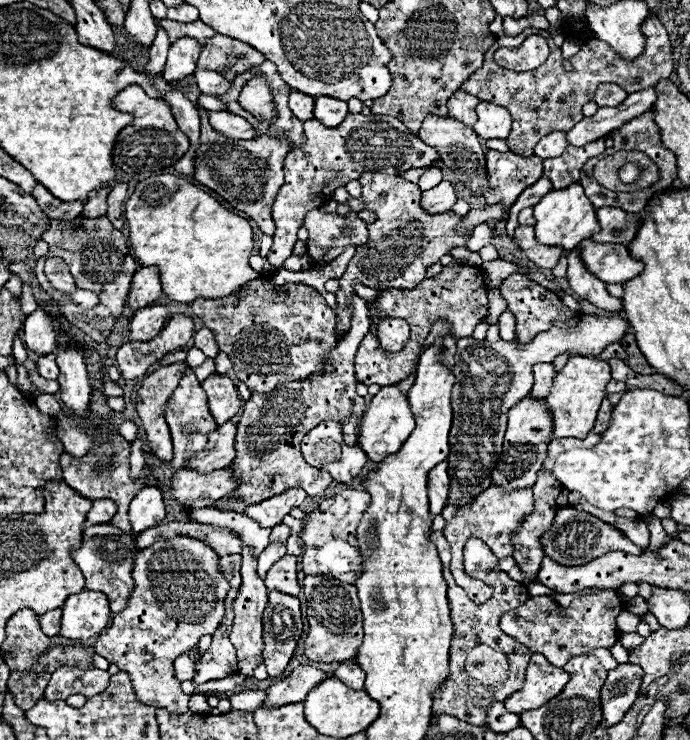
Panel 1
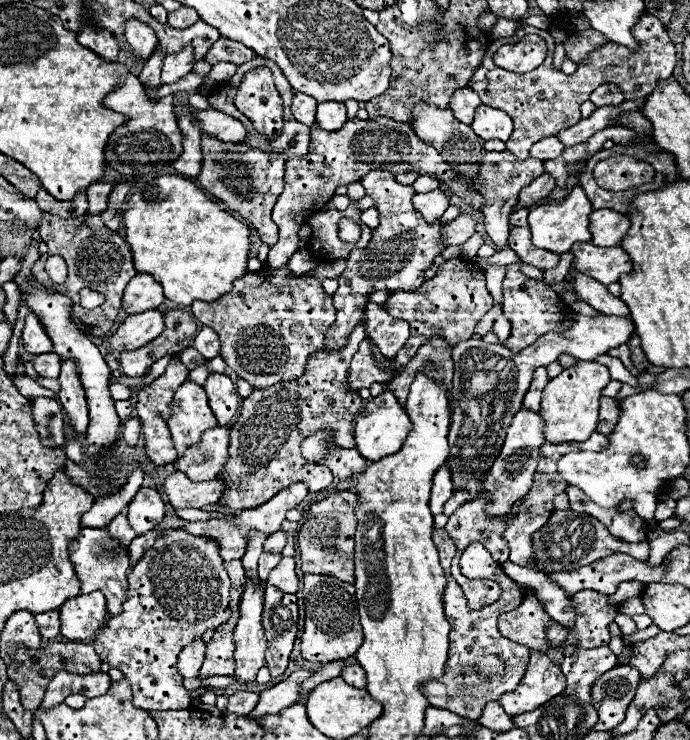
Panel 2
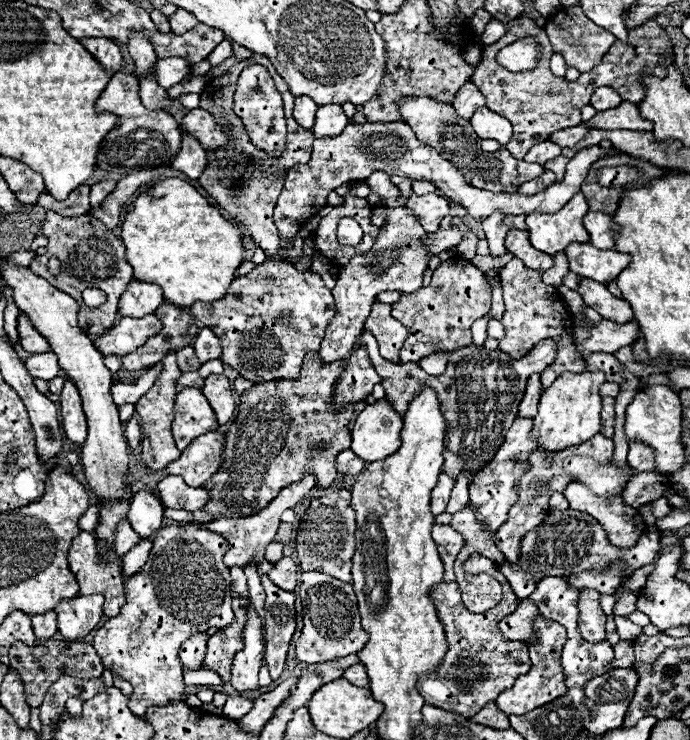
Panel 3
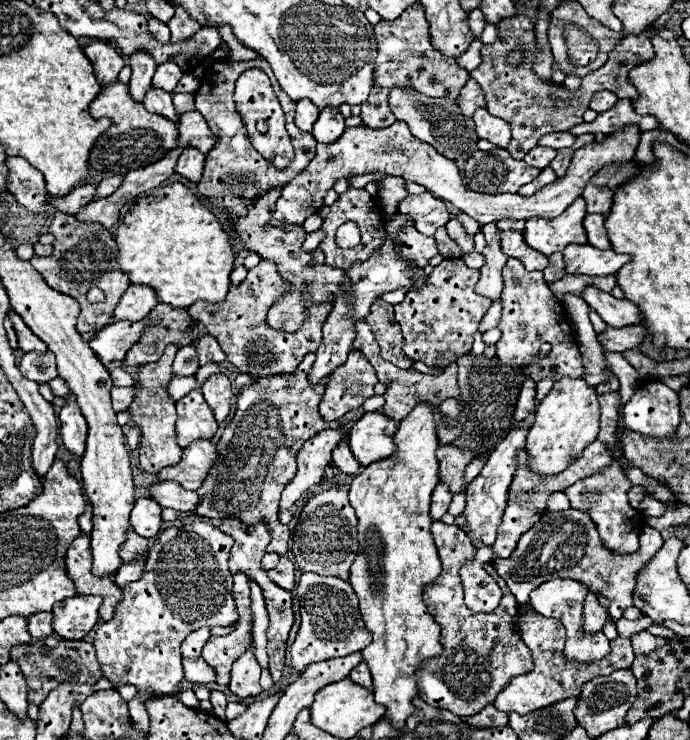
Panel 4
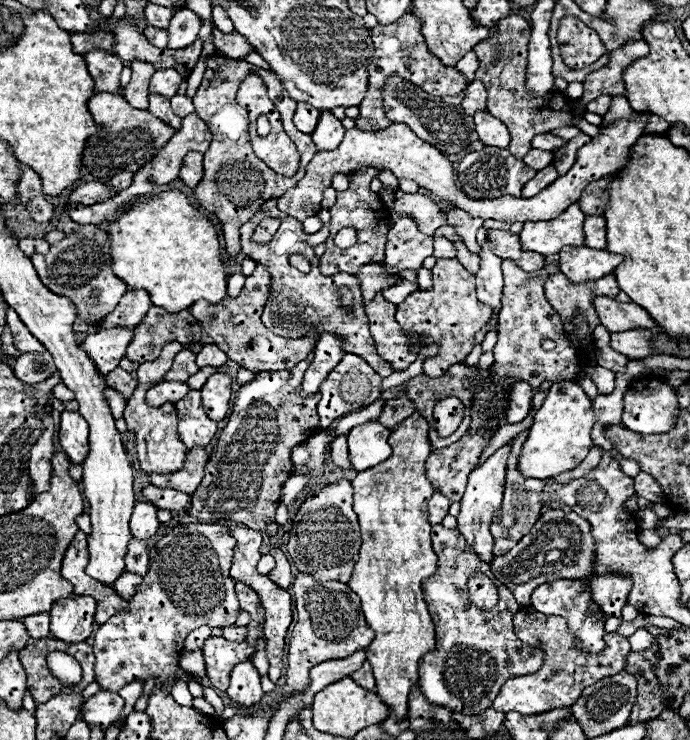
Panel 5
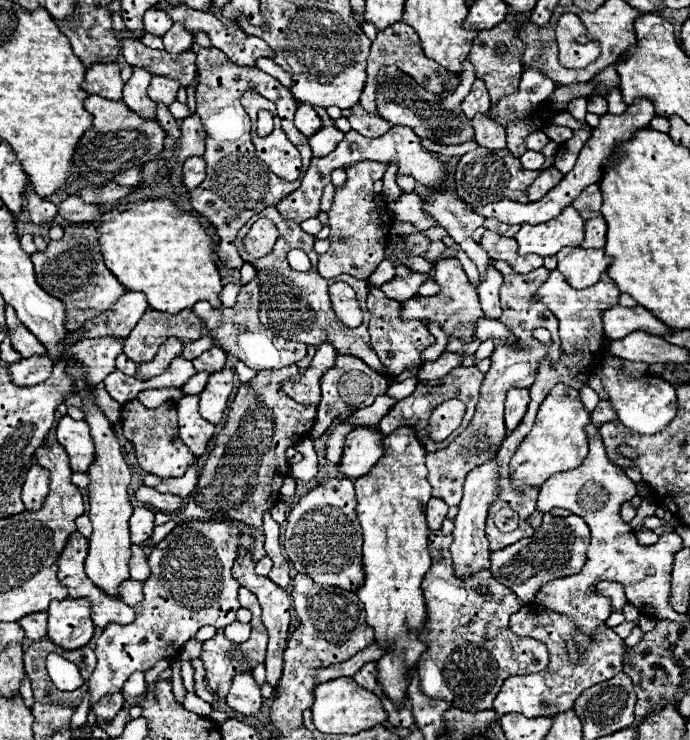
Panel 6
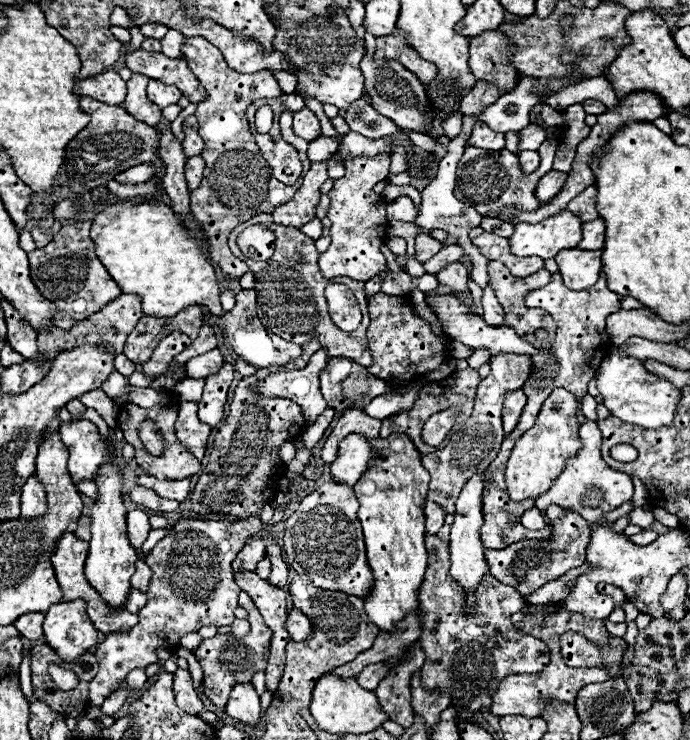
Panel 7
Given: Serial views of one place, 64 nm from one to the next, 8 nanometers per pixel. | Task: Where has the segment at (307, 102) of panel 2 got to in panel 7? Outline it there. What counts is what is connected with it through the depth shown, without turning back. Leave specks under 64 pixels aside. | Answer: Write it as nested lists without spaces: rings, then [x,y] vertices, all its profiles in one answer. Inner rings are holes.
[[[302,108],[300,112],[294,112],[294,122],[292,122],[294,134],[304,138],[306,142],[312,142],[320,136],[320,122],[316,114],[308,108]]]

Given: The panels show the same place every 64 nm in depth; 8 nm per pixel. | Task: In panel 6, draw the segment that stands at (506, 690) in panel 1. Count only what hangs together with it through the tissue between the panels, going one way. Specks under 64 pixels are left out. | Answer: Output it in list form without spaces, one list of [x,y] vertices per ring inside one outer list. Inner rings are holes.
[[[436,530],[428,536],[432,566],[422,582],[426,624],[420,632],[420,640],[428,650],[418,660],[420,690],[436,700],[448,700],[464,712],[490,710],[508,676],[534,674],[548,666],[548,648],[534,638],[522,638],[510,630],[508,618],[522,608],[522,602],[510,588],[496,582],[488,570],[478,572],[468,582],[454,576],[450,544],[452,534],[444,536]],[[480,584],[488,586],[490,592],[478,592]]]

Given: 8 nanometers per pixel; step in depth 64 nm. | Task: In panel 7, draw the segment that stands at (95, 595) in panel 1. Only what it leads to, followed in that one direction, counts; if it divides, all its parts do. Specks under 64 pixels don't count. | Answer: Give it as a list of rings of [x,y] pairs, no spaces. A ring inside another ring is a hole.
[[[72,600],[54,604],[44,618],[46,644],[64,660],[74,662],[88,652],[94,644],[98,630],[86,614],[84,600]]]

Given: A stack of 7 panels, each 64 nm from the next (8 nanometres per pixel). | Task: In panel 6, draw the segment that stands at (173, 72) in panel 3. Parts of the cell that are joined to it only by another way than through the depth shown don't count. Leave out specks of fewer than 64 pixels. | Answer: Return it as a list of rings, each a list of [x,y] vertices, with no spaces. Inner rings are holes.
[[[152,76],[152,82],[148,86],[148,96],[154,102],[168,106],[168,104],[176,102],[178,88],[180,88],[180,82],[176,82],[176,80],[170,80],[166,76]]]

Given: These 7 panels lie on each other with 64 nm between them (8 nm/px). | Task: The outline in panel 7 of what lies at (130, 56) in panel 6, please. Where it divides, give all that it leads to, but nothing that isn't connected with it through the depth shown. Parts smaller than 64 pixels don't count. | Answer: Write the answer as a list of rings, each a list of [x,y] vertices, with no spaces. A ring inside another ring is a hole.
[[[136,50],[126,56],[126,66],[134,74],[144,74],[152,80],[176,86],[192,104],[200,104],[204,100],[202,84],[192,76],[190,68],[186,68],[184,58],[166,58],[164,54]]]

